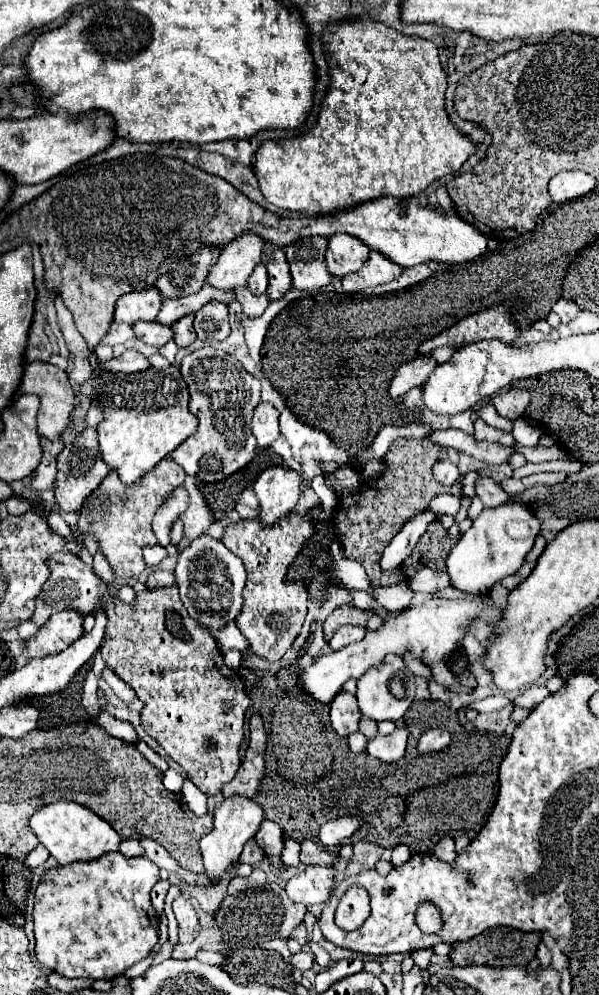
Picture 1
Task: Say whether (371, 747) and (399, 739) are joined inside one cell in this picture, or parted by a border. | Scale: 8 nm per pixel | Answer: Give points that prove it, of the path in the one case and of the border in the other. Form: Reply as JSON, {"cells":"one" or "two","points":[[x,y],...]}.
{"cells":"one","points":[[385,741]]}

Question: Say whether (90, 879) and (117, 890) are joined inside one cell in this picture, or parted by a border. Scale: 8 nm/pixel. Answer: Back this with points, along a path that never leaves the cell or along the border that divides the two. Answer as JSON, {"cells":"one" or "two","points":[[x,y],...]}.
{"cells":"one","points":[[110,875]]}

